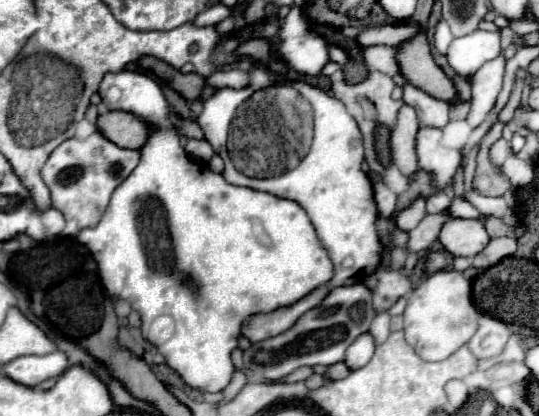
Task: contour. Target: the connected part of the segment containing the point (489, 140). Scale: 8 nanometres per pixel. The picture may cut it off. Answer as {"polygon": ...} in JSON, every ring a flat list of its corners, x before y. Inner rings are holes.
{"polygon":[[496,122,492,126,492,130,482,138,480,142,480,152,478,152,478,168,476,168,476,174,474,174,474,190,484,194,484,196,502,196,508,188,510,188,510,180,506,176,502,176,490,162,488,158,488,152,490,152,490,146,502,138,502,128,506,124,502,122]]}

